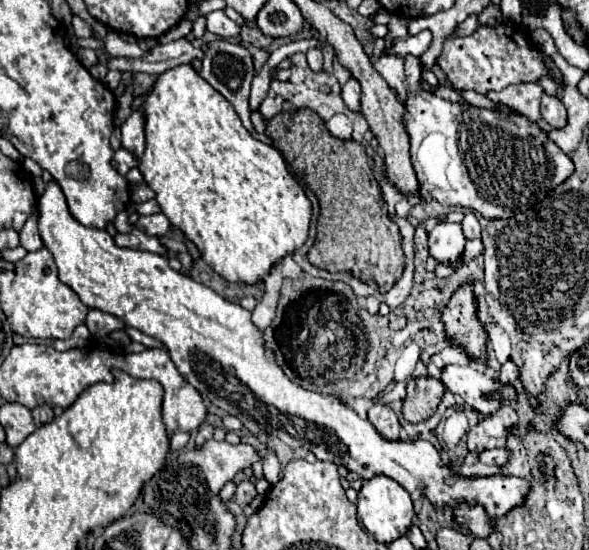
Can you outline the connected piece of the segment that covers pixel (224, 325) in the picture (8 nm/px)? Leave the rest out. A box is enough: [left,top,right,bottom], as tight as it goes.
[39,182,531,526]

